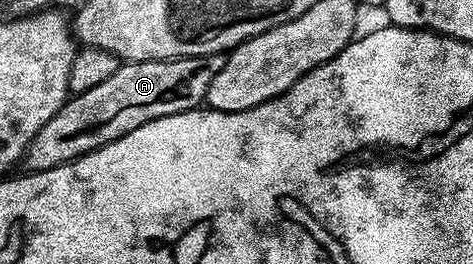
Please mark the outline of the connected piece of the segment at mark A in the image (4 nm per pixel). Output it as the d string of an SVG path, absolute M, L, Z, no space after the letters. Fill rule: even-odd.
M221 53L188 58L158 58L148 62L124 61L117 68L117 72L113 72L109 80L101 80L97 88L89 88L85 92L68 97L62 108L53 116L53 120L48 120L41 128L41 132L37 132L37 136L33 136L33 140L27 145L21 159L22 169L28 174L36 174L49 168L57 168L61 164L72 162L89 152L108 146L113 140L133 132L133 128L149 124L149 120L202 107L209 92L209 84L213 84L217 72L225 68L226 59L227 54Z

